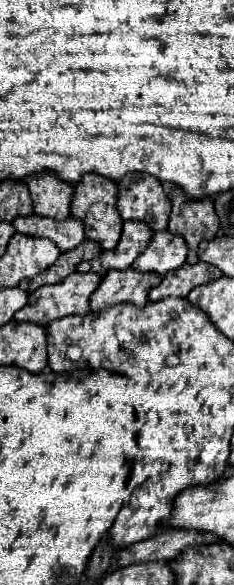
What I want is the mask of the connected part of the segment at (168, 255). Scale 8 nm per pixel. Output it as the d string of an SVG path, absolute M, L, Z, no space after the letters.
M167 230L153 234L147 250L137 258L133 270L167 274L185 264L187 244L183 238L169 234Z

